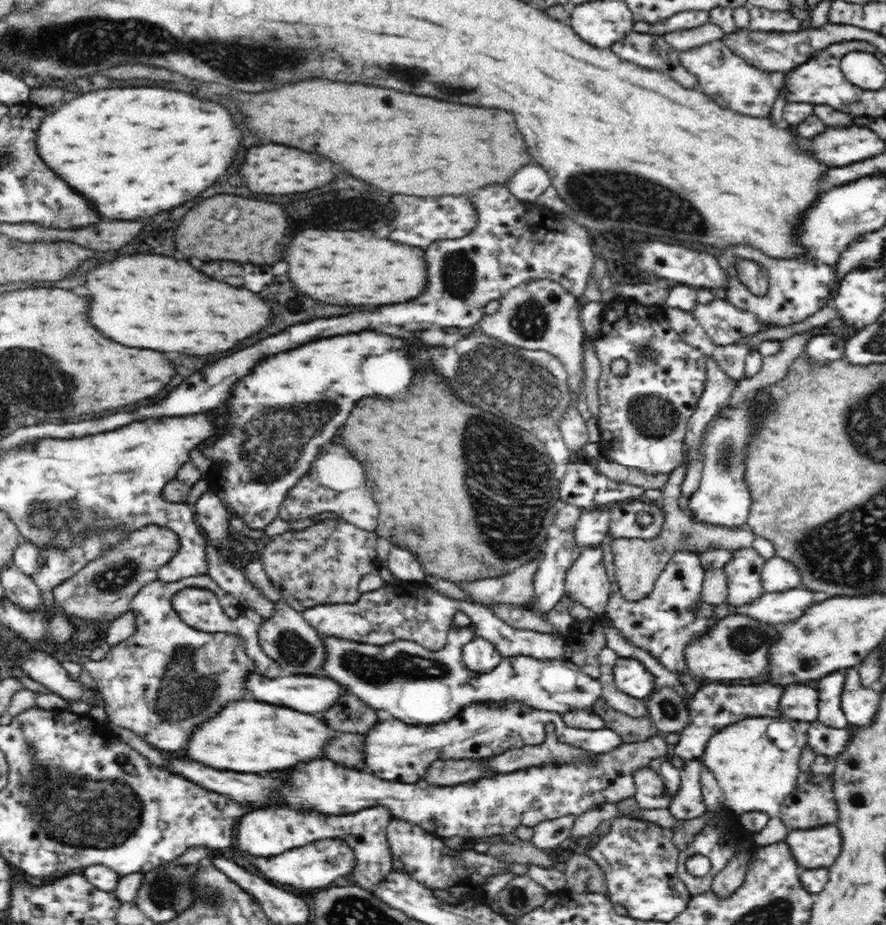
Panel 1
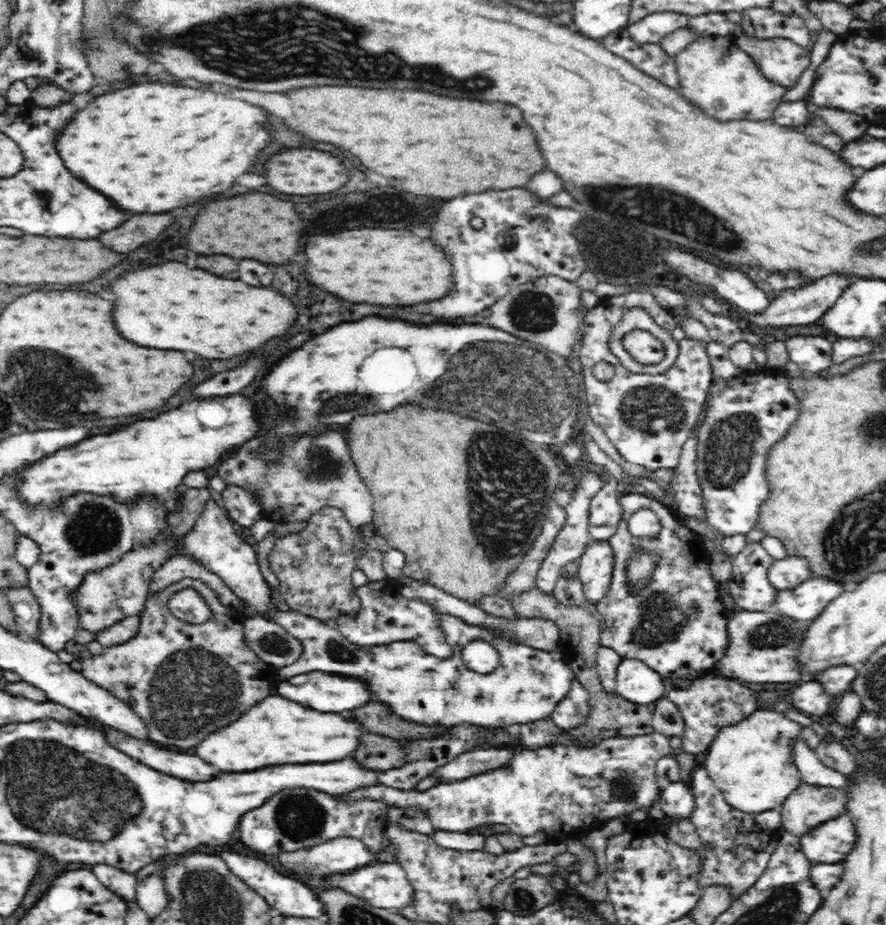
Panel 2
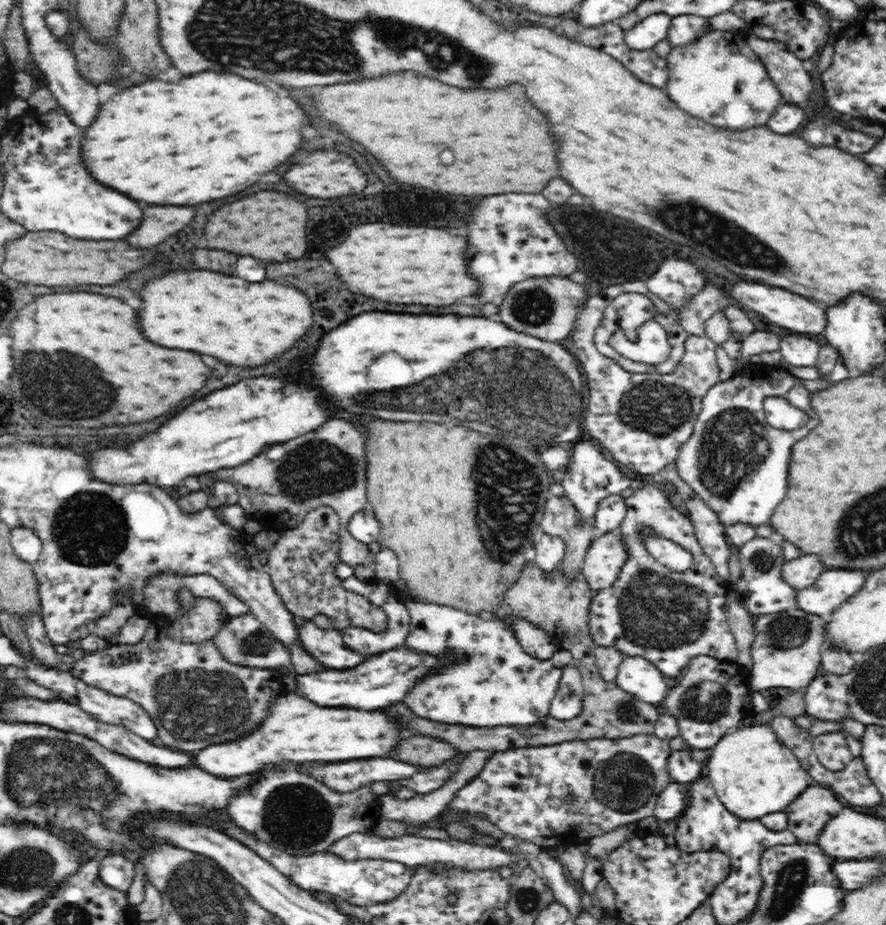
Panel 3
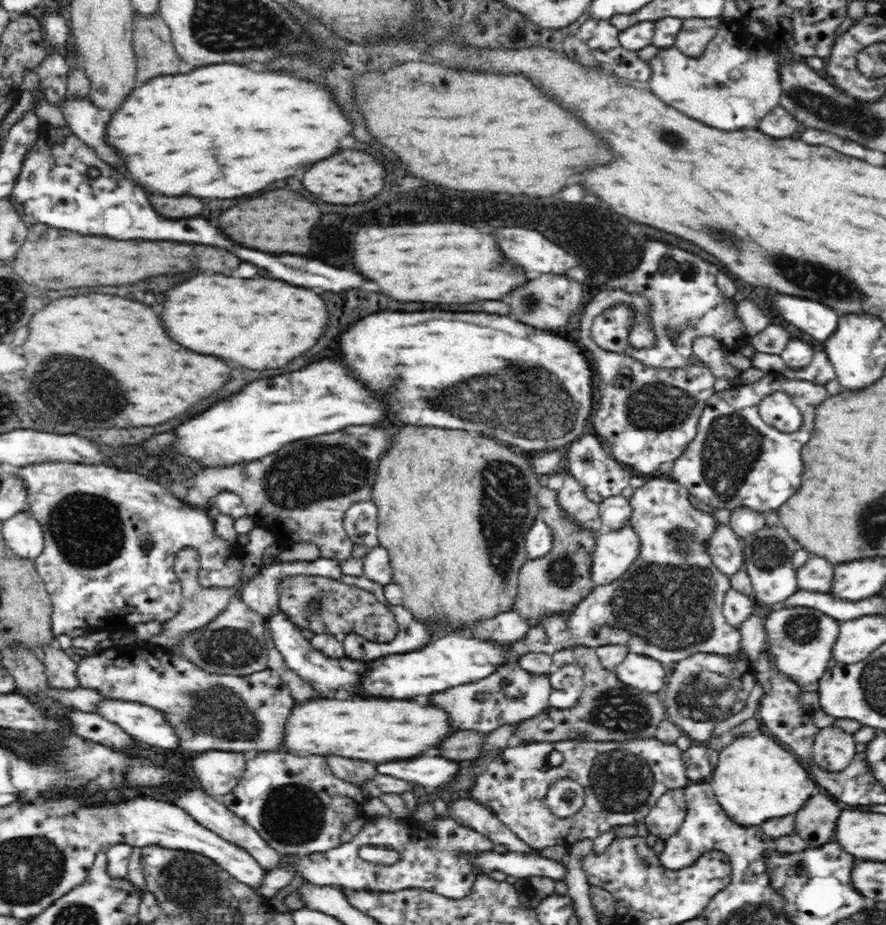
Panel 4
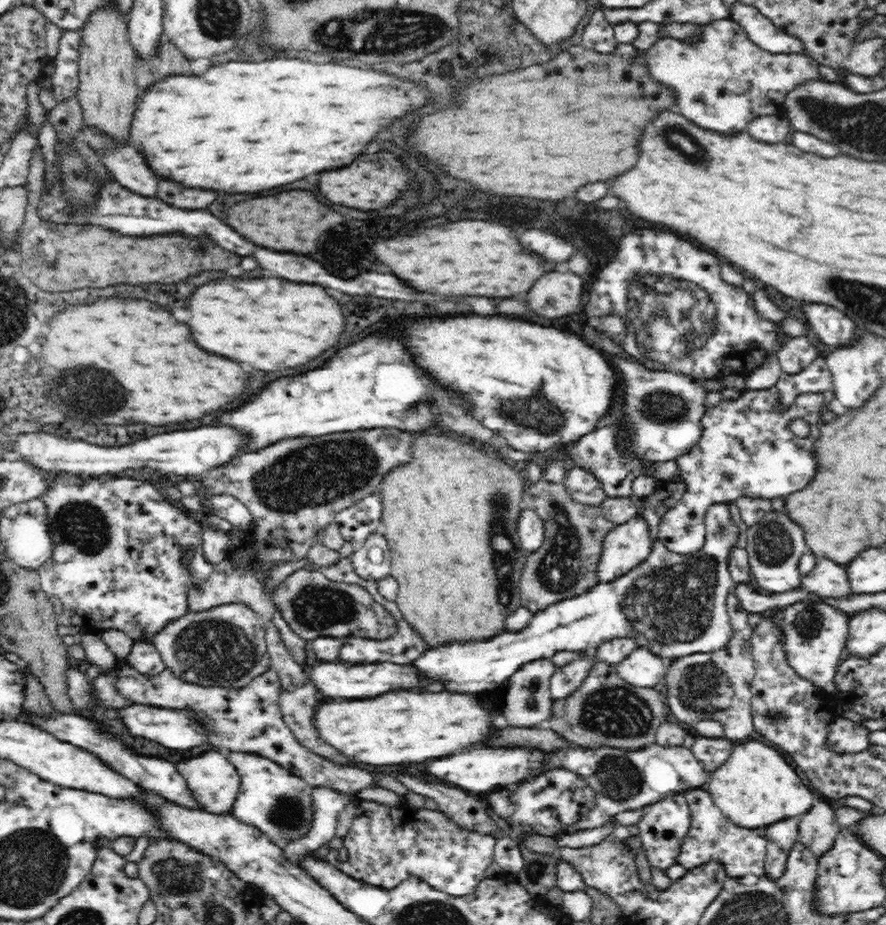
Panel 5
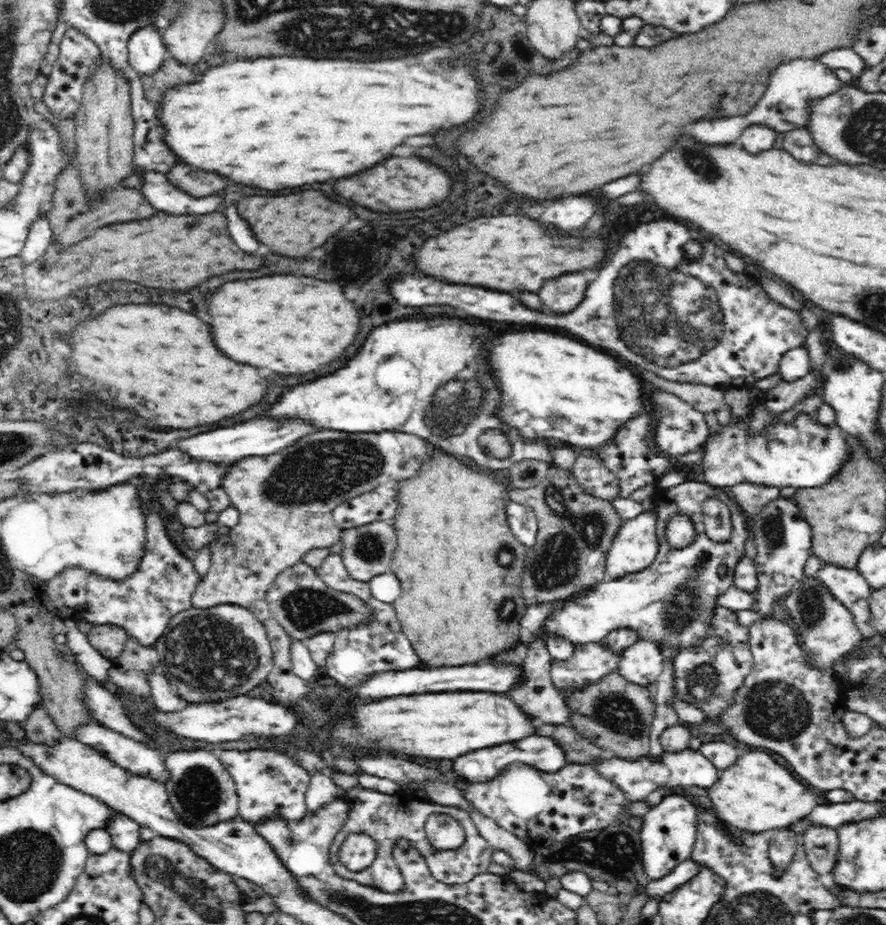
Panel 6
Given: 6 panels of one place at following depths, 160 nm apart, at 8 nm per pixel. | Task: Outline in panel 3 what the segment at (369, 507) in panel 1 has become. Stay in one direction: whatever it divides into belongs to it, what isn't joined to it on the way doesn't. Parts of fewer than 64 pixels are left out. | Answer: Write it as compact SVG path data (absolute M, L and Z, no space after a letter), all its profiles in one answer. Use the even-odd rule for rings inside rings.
M328 420L314 432L302 434L294 440L280 442L280 444L270 444L264 446L256 458L248 460L246 464L238 467L228 467L217 470L215 476L218 480L231 482L237 490L239 505L246 509L249 520L258 521L262 528L272 528L283 533L296 528L303 518L317 506L326 505L336 509L340 517L340 542L341 557L344 563L350 566L372 566L376 560L376 554L370 552L368 545L354 538L348 530L349 522L360 510L368 508L366 476L364 476L366 460L364 460L364 450L362 450L362 434L346 420Z

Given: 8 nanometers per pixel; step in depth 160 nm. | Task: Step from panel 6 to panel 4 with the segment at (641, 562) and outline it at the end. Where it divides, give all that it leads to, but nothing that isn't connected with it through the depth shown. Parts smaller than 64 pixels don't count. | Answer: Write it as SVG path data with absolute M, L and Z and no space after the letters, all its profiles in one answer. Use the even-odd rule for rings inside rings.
M628 526L595 533L590 576L595 587L610 584L627 571L639 553L639 540Z

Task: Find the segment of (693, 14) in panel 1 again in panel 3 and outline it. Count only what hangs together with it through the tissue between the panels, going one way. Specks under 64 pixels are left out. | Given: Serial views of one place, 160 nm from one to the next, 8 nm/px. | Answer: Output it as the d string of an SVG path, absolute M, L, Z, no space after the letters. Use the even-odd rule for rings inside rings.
M651 14L637 22L632 28L625 30L626 45L634 50L653 49L660 40L666 39L672 26L672 18L668 14Z

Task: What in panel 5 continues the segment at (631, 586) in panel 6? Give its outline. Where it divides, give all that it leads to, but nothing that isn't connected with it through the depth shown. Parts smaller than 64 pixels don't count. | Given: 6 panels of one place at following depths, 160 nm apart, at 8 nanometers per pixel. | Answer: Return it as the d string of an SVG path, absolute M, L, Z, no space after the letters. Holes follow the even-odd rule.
M672 480L659 484L652 494L642 499L642 514L648 525L651 538L651 551L642 563L630 572L623 574L612 582L596 584L580 596L560 601L548 606L533 615L526 628L518 632L502 631L502 634L484 640L484 642L450 642L446 646L430 648L420 654L412 666L420 680L426 680L426 686L420 686L418 692L428 686L438 686L440 690L452 694L474 694L482 690L492 690L500 682L505 682L524 664L532 660L552 659L557 652L596 650L602 644L614 638L629 638L636 646L644 648L668 662L697 653L712 653L729 646L734 629L727 613L726 599L730 589L738 585L727 567L727 556L730 549L738 542L738 527L734 525L728 505L712 505L705 516L705 543L700 550L690 554L676 554L665 547L658 536L658 528L662 516L673 509L685 493L685 485L680 480Z

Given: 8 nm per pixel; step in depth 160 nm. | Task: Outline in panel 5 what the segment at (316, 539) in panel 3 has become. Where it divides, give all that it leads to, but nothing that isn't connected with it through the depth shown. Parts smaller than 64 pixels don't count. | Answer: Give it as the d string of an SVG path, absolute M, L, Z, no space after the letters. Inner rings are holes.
M299 573L288 577L272 594L272 603L280 609L290 628L308 643L320 637L343 639L357 636L368 640L388 640L398 630L396 619L382 600L376 601L361 586L336 584L320 573Z

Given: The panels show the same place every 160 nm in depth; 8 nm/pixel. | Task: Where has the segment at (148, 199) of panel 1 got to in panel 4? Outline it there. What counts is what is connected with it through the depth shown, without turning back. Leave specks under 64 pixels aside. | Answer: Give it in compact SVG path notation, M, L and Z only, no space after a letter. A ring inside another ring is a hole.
M216 64L182 76L158 76L134 88L110 116L104 142L120 156L128 180L148 194L226 200L252 194L274 180L292 176L306 164L322 160L336 150L338 138L348 132L348 122L330 104L322 88L280 72L262 74L236 64Z

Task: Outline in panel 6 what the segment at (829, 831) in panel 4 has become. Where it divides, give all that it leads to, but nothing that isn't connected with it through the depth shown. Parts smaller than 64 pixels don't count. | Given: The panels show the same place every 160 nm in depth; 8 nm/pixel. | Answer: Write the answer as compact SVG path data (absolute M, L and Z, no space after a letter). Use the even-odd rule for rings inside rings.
M822 823L809 824L801 834L799 842L805 848L814 870L821 875L829 874L839 849L837 829Z

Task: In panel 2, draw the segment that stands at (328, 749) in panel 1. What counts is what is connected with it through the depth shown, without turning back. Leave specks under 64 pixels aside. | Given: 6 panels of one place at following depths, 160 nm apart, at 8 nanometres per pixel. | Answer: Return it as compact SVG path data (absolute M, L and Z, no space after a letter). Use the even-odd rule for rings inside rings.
M376 734L360 736L352 754L354 762L364 770L388 770L403 764L402 748L398 750L397 739L384 738Z

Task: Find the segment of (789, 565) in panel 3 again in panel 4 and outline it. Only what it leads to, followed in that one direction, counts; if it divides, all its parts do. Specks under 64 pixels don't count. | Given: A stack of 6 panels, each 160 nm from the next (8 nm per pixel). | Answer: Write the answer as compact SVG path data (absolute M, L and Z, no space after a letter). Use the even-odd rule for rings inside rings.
M811 554L808 560L795 568L799 590L826 593L830 588L834 566L826 558Z

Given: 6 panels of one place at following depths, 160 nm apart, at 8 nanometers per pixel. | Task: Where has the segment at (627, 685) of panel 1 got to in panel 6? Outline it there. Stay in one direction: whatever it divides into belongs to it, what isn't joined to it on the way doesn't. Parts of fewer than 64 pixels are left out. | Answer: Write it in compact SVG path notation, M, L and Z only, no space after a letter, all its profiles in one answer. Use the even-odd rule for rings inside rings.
M639 639L624 650L618 662L618 673L634 685L654 687L664 670L665 652L651 642Z

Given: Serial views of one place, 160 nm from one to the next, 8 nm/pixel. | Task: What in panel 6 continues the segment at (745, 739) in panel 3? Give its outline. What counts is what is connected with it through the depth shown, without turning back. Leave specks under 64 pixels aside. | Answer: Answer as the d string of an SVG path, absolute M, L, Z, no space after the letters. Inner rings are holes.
M748 750L742 756L738 756L738 760L728 766L726 770L720 772L718 782L707 790L711 804L717 811L719 818L731 828L746 830L753 833L761 833L764 830L772 830L772 828L784 829L792 827L794 820L808 816L821 800L816 799L815 790L808 790L804 784L800 784L784 766L780 766L770 752L766 754L764 750Z

